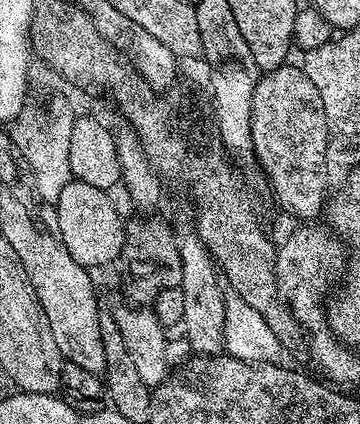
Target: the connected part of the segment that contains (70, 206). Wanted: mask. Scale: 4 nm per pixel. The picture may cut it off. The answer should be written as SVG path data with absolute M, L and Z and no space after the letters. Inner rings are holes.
M71 179L55 204L57 226L60 227L64 246L72 254L72 258L88 270L95 270L94 268L112 261L115 263L122 254L126 224L123 215L120 216L118 212L117 203L114 204L109 196L111 195L103 188Z

